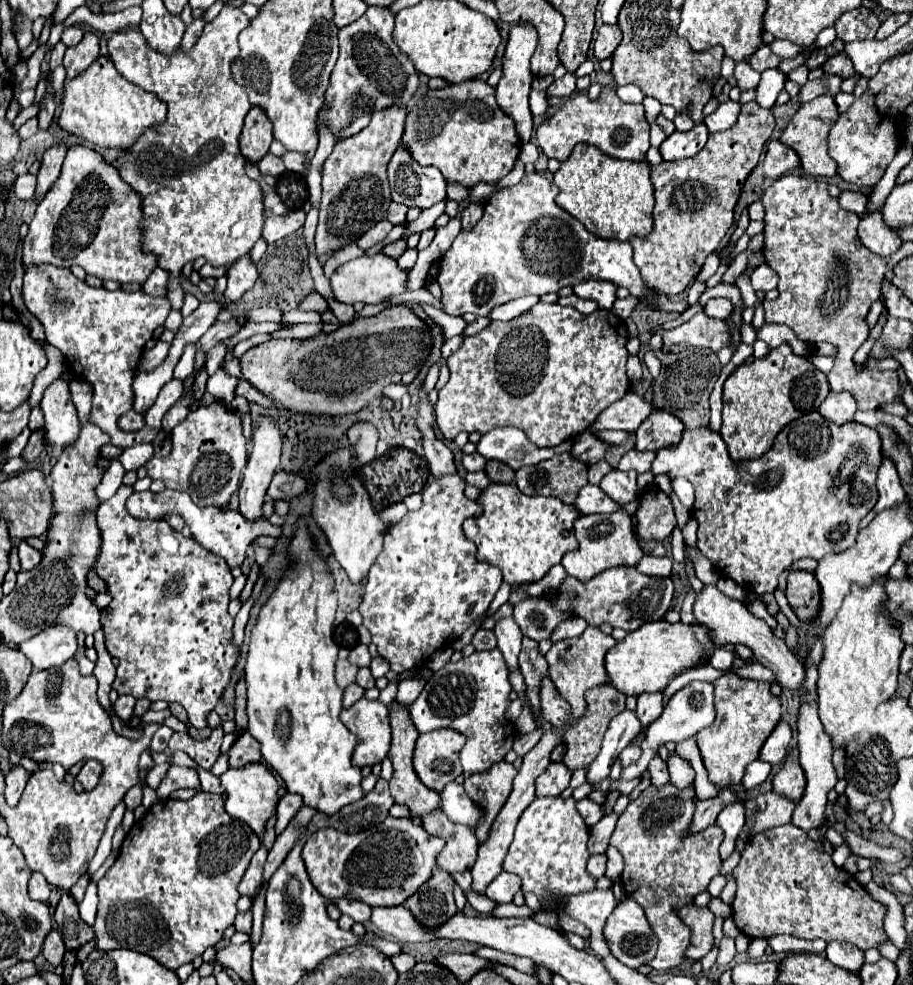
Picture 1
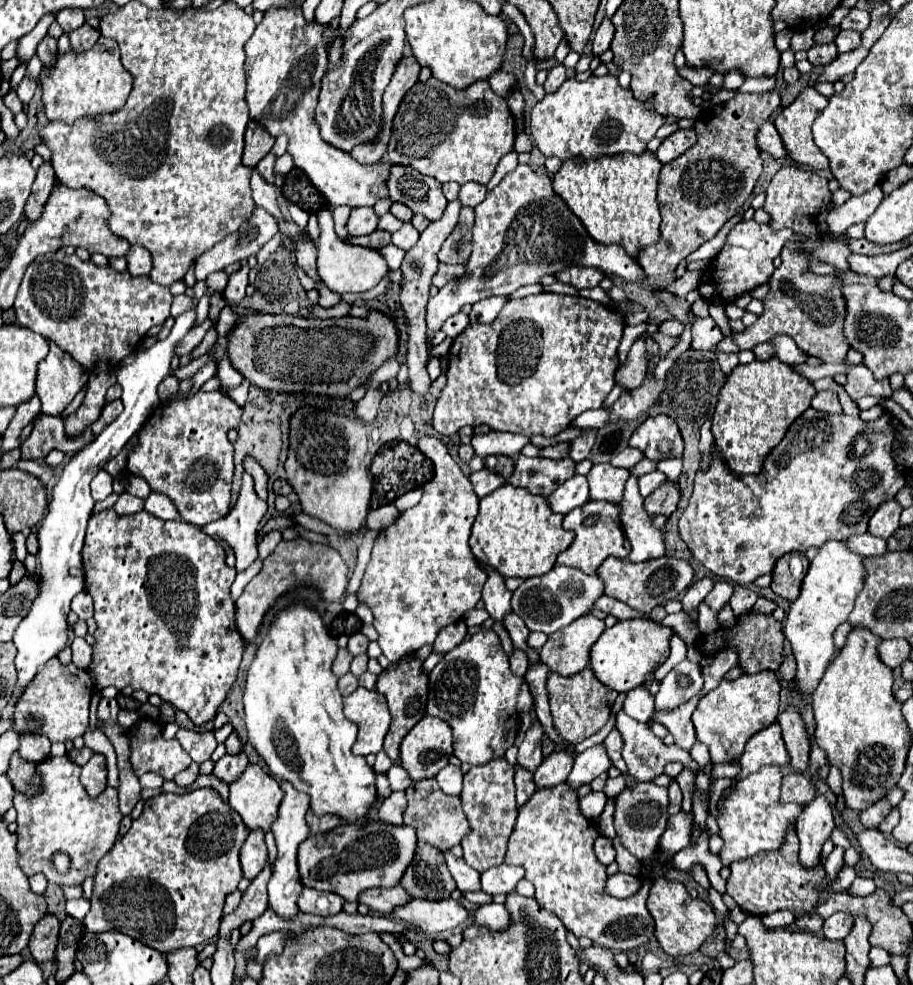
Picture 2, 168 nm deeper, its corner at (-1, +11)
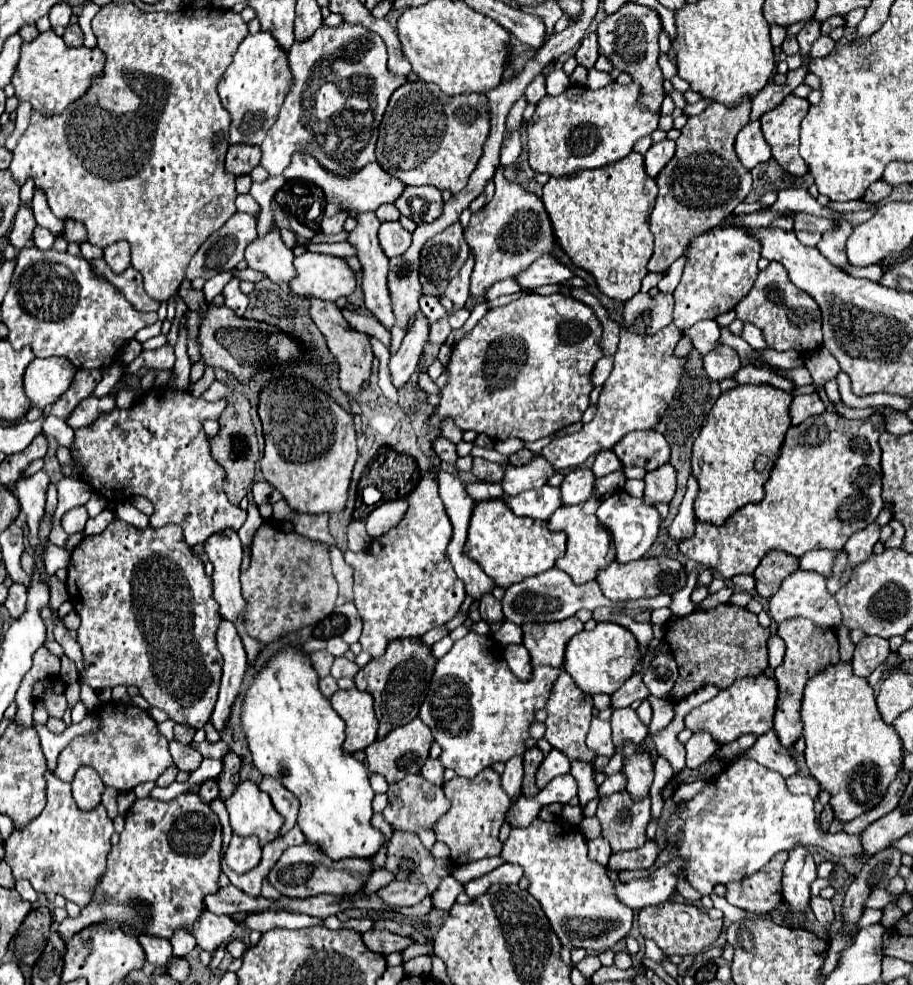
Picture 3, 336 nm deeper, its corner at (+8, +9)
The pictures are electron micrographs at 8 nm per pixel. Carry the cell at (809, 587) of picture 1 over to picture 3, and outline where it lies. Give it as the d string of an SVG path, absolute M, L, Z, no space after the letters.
M771 550L759 564L759 568L753 572L755 578L755 590L763 598L771 598L781 582L793 574L799 568L799 560L791 554L785 554L781 550Z

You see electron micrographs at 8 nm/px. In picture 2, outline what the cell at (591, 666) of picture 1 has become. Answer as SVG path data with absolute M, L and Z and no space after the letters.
M584 614L566 628L550 634L548 642L540 648L540 658L552 672L572 676L588 668L590 648L604 630L604 620L594 614Z

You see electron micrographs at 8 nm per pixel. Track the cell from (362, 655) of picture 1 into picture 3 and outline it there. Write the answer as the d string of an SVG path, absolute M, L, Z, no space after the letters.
M329 638L325 650L331 652L333 656L343 656L349 650L349 644L345 644L341 638Z

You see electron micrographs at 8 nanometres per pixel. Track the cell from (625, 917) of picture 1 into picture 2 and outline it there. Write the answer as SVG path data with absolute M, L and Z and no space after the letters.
M558 784L552 788L538 788L530 800L518 810L518 820L514 826L514 832L508 840L506 850L506 864L516 864L526 870L526 880L530 880L536 888L536 902L552 914L556 914L562 924L572 930L578 938L588 936L594 944L610 948L614 952L628 952L636 950L644 944L648 944L654 938L654 922L646 908L646 898L650 890L650 882L644 880L642 888L632 898L612 898L602 892L604 880L608 877L606 866L600 864L594 856L594 840L598 836L598 828L594 822L586 820L578 808L578 792L572 790L572 786Z

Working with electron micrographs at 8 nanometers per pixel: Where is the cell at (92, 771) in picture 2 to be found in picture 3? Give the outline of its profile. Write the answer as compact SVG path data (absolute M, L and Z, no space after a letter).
M81 766L73 780L73 798L81 810L91 810L101 804L103 782L91 766Z

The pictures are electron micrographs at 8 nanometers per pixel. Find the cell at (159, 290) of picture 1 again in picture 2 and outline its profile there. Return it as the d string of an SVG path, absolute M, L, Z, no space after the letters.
M132 246L126 260L128 260L128 272L132 276L148 276L152 270L152 254L148 254L148 250L140 246Z

